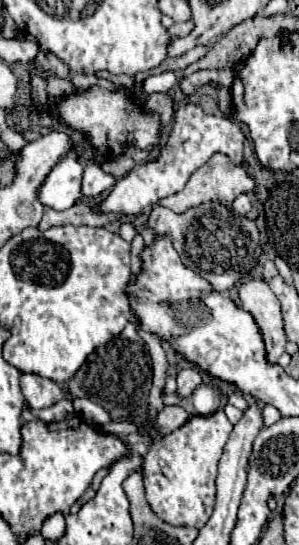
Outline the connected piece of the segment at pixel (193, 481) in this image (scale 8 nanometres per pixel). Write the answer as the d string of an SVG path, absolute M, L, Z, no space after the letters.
M218 409L212 415L194 415L182 427L174 429L156 441L144 455L144 487L146 499L154 513L176 527L206 525L214 511L216 499L216 469L222 457L222 449L232 431L232 423L224 411Z

